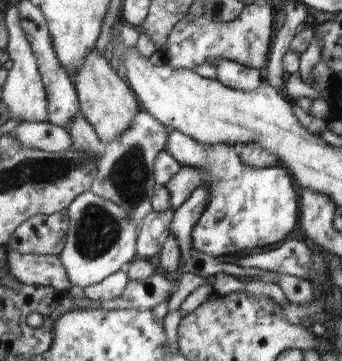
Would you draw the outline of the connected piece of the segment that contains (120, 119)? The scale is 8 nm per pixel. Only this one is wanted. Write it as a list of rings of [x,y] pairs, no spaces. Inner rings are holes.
[[[92,50],[75,71],[71,80],[78,96],[80,112],[94,128],[98,139],[103,144],[110,143],[131,126],[142,105],[124,76],[112,68],[98,50]]]

